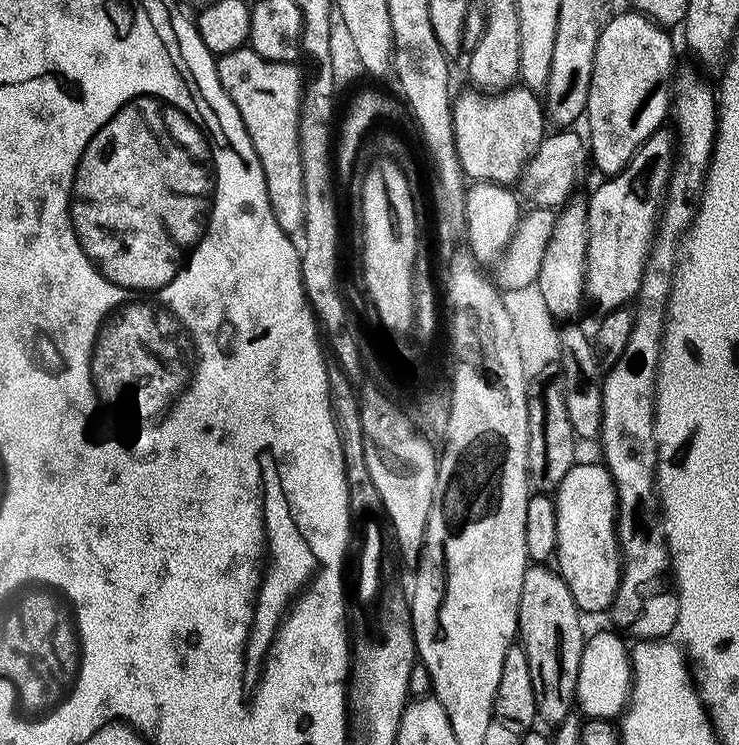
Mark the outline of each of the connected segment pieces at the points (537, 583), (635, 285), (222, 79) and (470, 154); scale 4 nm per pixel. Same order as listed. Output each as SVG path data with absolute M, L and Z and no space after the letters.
M548 566L529 567L522 578L522 598L518 602L518 644L526 650L526 662L530 662L536 715L551 726L559 726L576 708L578 665L586 639L580 619L582 613L559 571Z
M658 129L644 141L620 173L607 177L587 199L584 289L587 299L600 304L601 311L625 307L640 289L674 163L675 135L669 129Z
M250 46L230 50L230 54L219 57L216 62L218 82L222 90L234 102L242 122L246 126L246 134L254 146L254 154L258 154L258 162L262 166L262 174L266 178L266 194L270 198L270 206L274 210L274 218L278 226L289 234L296 234L304 226L304 183L302 182L302 158L300 157L300 110L302 97L306 91L304 76L296 64L279 64L262 58Z
M513 86L503 92L485 94L479 90L467 90L455 97L452 106L452 129L456 139L456 153L462 162L462 170L469 181L484 181L512 186L520 179L520 174L528 159L540 148L546 135L545 105L535 91L525 86Z

